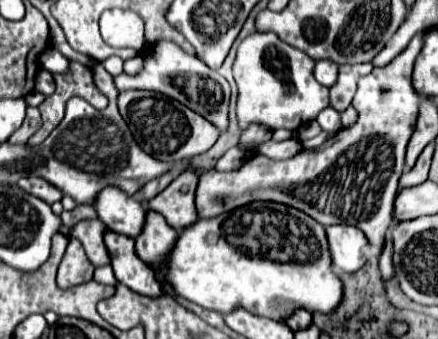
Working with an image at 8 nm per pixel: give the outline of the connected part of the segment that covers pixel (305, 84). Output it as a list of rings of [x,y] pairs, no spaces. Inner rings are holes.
[[[274,33],[248,35],[238,47],[232,67],[234,81],[238,85],[236,117],[240,131],[248,129],[248,125],[252,123],[264,125],[270,131],[296,131],[298,127],[314,121],[318,113],[328,107],[328,87],[320,85],[314,79],[312,69],[314,59],[308,59],[304,51],[290,47]]]

